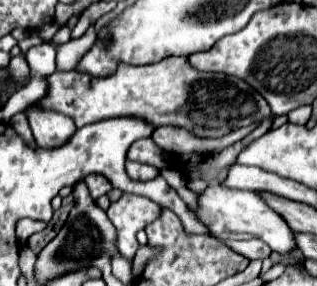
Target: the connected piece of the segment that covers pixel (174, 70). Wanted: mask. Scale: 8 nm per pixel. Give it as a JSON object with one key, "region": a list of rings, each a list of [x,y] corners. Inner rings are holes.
{"region":[[[169,56],[163,62],[147,64],[147,66],[119,66],[119,70],[111,78],[87,78],[85,74],[57,70],[53,76],[49,76],[47,96],[37,104],[71,116],[77,128],[105,120],[105,118],[115,118],[115,116],[141,116],[141,118],[147,118],[155,126],[163,126],[163,124],[181,126],[203,138],[219,138],[231,130],[237,130],[237,128],[253,124],[255,120],[267,118],[265,98],[257,90],[253,90],[245,80],[227,76],[227,74],[199,72],[189,64],[187,56]]]}

